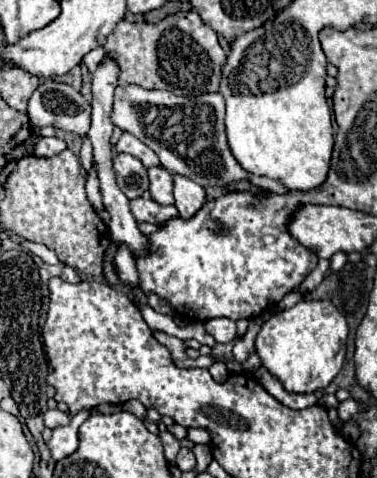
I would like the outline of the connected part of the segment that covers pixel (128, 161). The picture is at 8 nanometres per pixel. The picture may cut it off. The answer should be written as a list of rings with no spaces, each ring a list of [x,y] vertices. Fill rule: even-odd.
[[[119,153],[113,159],[115,177],[119,181],[119,189],[127,199],[137,199],[149,189],[149,175],[143,163],[127,153]]]

